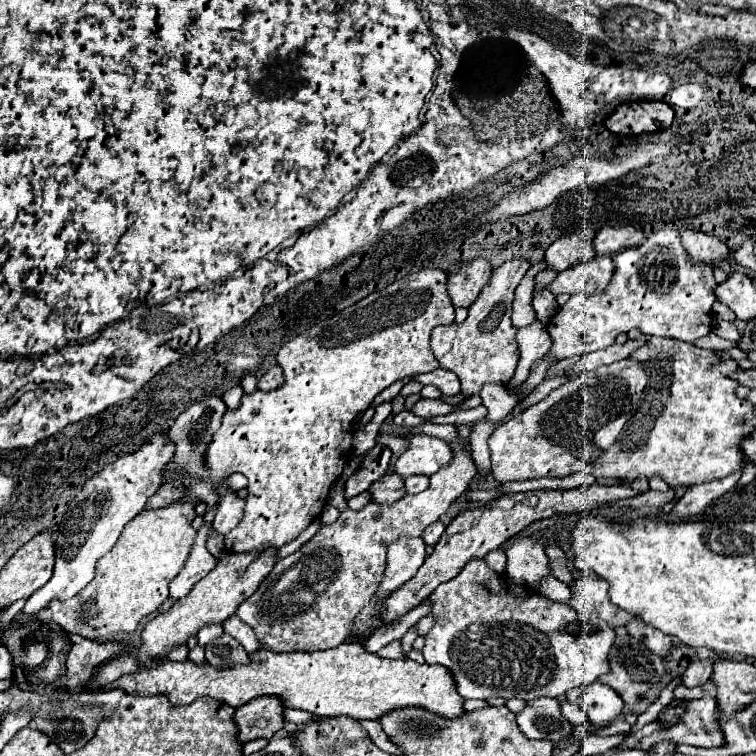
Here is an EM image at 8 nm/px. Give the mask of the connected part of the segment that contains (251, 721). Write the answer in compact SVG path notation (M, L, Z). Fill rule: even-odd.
M259 697L235 709L233 721L239 729L241 743L271 739L279 729L283 729L283 705L277 697ZM261 719L265 721L265 727L257 727Z

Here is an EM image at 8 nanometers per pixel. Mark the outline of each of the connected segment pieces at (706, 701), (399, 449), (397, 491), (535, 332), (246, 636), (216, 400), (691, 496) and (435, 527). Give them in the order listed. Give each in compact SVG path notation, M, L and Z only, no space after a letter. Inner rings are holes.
M709 679L707 683L703 683L703 687L709 687L711 691L705 689L701 699L689 701L687 711L681 715L677 725L643 737L635 747L649 751L659 741L667 741L667 737L671 737L673 743L685 743L695 747L719 747L723 743L723 733L717 731L715 727L715 705L717 705L717 693L713 691L715 685Z
M379 435L377 439L375 439L379 445L389 445L389 449L393 451L393 459L391 459L391 463L395 463L395 459L403 453L403 449L405 449L405 439L403 437L395 437L395 435Z
M391 473L391 475L383 475L375 483L371 483L371 487L367 491L369 491L373 503L385 505L385 503L399 501L405 495L405 485L397 473Z
M539 321L523 327L517 331L517 343L521 349L521 359L517 365L517 371L513 375L513 379L509 381L509 385L521 385L527 377L529 377L529 369L531 365L545 357L551 349L551 337L547 333L547 327L541 325Z
M237 615L229 617L229 619L223 623L223 629L225 629L227 635L231 635L233 639L237 639L237 641L247 649L247 653L255 653L257 649L261 649L259 641L255 639L253 629L251 629L247 623L243 623L241 619L237 619Z
M207 397L203 401L197 401L193 403L187 411L183 411L175 425L171 427L171 441L177 445L175 449L175 457L173 461L167 465L165 469L165 483L161 485L159 491L149 499L147 503L147 509L159 509L159 507L167 507L175 501L179 501L183 497L183 493L191 493L191 497L197 497L197 499L203 499L205 501L208 510L214 506L218 506L219 497L213 495L213 485L211 481L207 479L207 469L205 469L205 461L203 461L203 455L205 455L205 449L207 449L207 443L211 441L213 433L219 429L219 423L221 423L221 417L223 413L227 411L227 405L223 403L221 397Z
M739 469L739 473L733 473L731 477L723 477L723 481L709 481L703 485L691 485L687 489L687 493L683 495L683 499L675 505L673 515L675 517L693 517L699 515L707 509L707 505L711 505L713 501L717 501L721 495L725 495L729 489L733 489L741 477L743 469Z
M435 521L433 525L429 525L427 529L425 529L425 533L423 533L423 541L427 543L427 545L435 545L437 541L439 541L439 537L441 537L441 533L445 531L445 525L441 523L441 521Z

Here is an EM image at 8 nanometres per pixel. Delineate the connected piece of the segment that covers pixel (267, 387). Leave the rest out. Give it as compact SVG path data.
M273 365L273 367L267 369L267 373L265 373L263 377L257 379L257 389L261 389L261 391L271 391L271 389L279 387L281 381L283 381L281 369L279 369L277 365Z

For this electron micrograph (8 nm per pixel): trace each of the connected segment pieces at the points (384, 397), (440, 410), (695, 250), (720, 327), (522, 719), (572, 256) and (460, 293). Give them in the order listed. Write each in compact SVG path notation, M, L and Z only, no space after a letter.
M406 377L403 380L397 381L394 384L387 387L373 400L372 406L376 407L377 405L385 401L392 401L400 393L402 387L411 380L412 378Z
M419 399L419 401L411 407L411 411L413 411L415 415L423 417L423 419L431 419L431 417L437 417L437 415L447 415L447 413L451 413L451 411L455 411L455 409L457 409L455 405L447 405L447 403L443 403L441 399L437 399L437 401L433 401L433 399Z
M685 229L681 231L681 239L683 239L683 247L687 249L689 257L693 261L707 263L709 267L715 267L717 259L723 259L729 255L729 247L719 237L707 235L703 231Z
M717 321L713 333L717 333L717 335L723 337L723 339L731 339L731 341L737 341L737 339L739 339L737 327L735 327L733 323L729 323L729 321Z
M547 697L527 701L523 711L515 715L515 721L529 739L547 739L559 743L575 731L575 727L561 715L559 701Z
M579 229L579 233L569 233L565 237L559 237L559 241L551 243L545 253L547 267L563 271L571 265L593 259L595 257L593 239L595 239L593 229Z
M477 257L469 263L463 263L457 271L449 273L447 293L455 307L469 307L487 285L491 277L491 265L487 259Z

